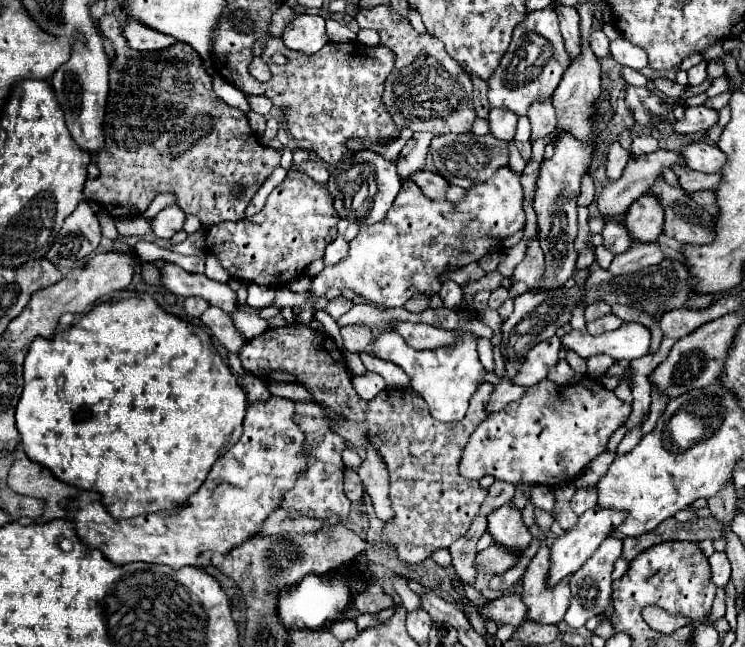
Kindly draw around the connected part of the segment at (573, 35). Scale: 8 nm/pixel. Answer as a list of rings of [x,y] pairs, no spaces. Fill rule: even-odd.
[[[555,3],[553,7],[557,11],[557,17],[559,17],[559,23],[561,23],[561,33],[565,37],[569,55],[573,59],[579,53],[579,13],[577,13],[575,7],[561,5],[561,3]]]

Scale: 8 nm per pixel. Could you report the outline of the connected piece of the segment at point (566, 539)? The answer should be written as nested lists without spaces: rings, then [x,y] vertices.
[[[595,507],[585,511],[579,517],[579,523],[575,529],[567,531],[563,537],[557,537],[555,543],[551,545],[551,569],[549,569],[549,585],[559,583],[563,577],[575,573],[577,569],[583,567],[583,563],[597,551],[599,543],[603,543],[607,537],[611,537],[611,533],[627,519],[627,511],[615,511],[615,509],[603,509],[603,507]]]

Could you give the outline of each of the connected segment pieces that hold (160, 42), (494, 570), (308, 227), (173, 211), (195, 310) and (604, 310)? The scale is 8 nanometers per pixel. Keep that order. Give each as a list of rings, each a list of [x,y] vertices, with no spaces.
[[[137,19],[127,21],[125,39],[137,51],[157,51],[157,49],[165,49],[165,47],[169,47],[169,45],[173,45],[177,41],[177,39],[173,39],[173,37],[161,33],[161,31],[145,27]]]
[[[493,543],[493,545],[489,545],[485,551],[481,551],[477,555],[475,567],[477,567],[479,573],[497,575],[497,573],[505,573],[507,569],[517,565],[521,557],[523,557],[523,553],[509,551],[507,547],[499,545],[499,543]]]
[[[289,171],[285,181],[271,191],[261,213],[251,219],[221,221],[217,225],[207,227],[207,249],[217,255],[221,265],[235,279],[243,279],[257,285],[269,285],[273,289],[289,287],[291,281],[295,281],[297,275],[301,275],[311,261],[323,257],[325,247],[337,235],[337,217],[339,215],[333,209],[333,197],[325,187],[319,187],[311,177],[301,171]]]
[[[177,205],[173,207],[165,207],[153,221],[153,233],[161,239],[171,239],[177,231],[183,229],[185,225],[185,211]]]
[[[187,297],[185,299],[185,313],[189,317],[201,317],[207,307],[209,307],[209,301],[205,301],[201,297]]]
[[[593,303],[585,309],[585,319],[587,321],[593,321],[593,319],[601,319],[605,315],[611,313],[611,307],[607,303]]]

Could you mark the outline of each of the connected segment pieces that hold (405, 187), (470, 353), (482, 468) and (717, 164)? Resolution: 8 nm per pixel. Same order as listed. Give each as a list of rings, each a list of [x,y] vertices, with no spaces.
[[[501,167],[497,175],[493,175],[485,183],[477,183],[475,187],[471,187],[467,193],[467,199],[459,203],[449,203],[447,199],[433,201],[425,197],[423,191],[413,181],[403,183],[387,217],[381,223],[359,229],[359,235],[349,243],[347,259],[343,259],[339,265],[325,267],[319,275],[311,279],[309,297],[301,305],[301,313],[297,315],[297,321],[307,325],[315,315],[317,299],[325,297],[327,289],[331,287],[353,289],[357,295],[363,295],[369,303],[375,303],[381,307],[401,307],[415,293],[429,293],[429,295],[437,293],[441,289],[441,281],[437,277],[445,269],[465,267],[471,261],[479,261],[493,247],[501,247],[503,237],[513,235],[515,231],[521,231],[525,227],[525,213],[523,213],[521,203],[523,203],[523,189],[519,183],[519,175],[511,173],[509,167]]]
[[[379,331],[373,345],[373,353],[379,359],[397,363],[411,377],[411,387],[419,391],[419,395],[427,401],[431,415],[439,421],[449,423],[465,417],[471,397],[485,383],[483,377],[487,371],[479,361],[477,343],[479,343],[477,335],[473,335],[471,331],[461,331],[461,343],[417,351],[417,349],[411,349],[405,343],[405,339],[395,331]]]
[[[585,377],[581,383],[559,387],[545,379],[539,385],[529,387],[529,393],[509,403],[503,411],[491,413],[485,423],[473,431],[469,443],[465,445],[461,457],[461,475],[469,479],[481,479],[483,475],[493,475],[509,483],[531,483],[531,485],[561,485],[573,483],[577,475],[605,451],[609,437],[627,421],[631,413],[631,403],[623,403],[613,391],[605,389],[597,379]]]
[[[693,143],[681,149],[681,153],[687,159],[687,167],[701,171],[701,173],[721,173],[729,159],[725,159],[725,153],[719,151],[717,145],[709,143]]]

